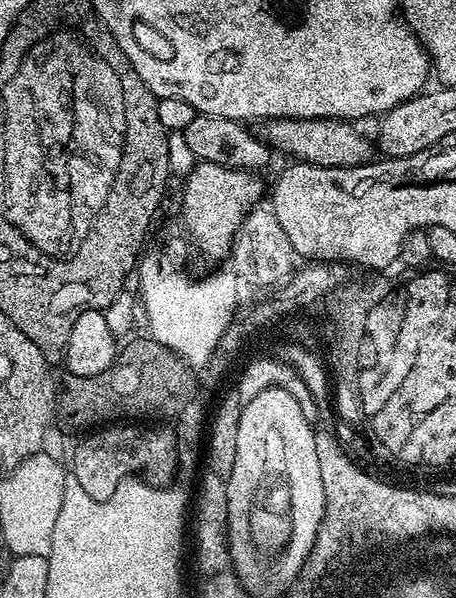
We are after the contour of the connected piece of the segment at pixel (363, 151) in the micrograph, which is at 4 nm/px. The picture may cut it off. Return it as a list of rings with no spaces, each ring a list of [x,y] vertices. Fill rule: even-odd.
[[[266,119],[259,124],[258,134],[264,143],[267,143],[275,152],[280,154],[280,151],[284,155],[292,155],[293,160],[302,162],[302,163],[313,163],[314,165],[322,165],[323,167],[357,167],[363,163],[373,162],[374,154],[372,155],[372,147],[374,151],[374,143],[367,139],[362,132],[359,131],[359,126],[353,125],[351,122],[345,121],[343,119]]]

